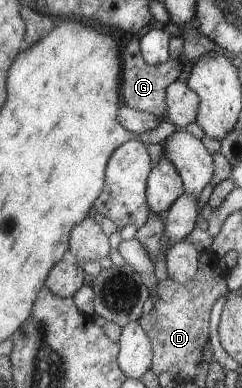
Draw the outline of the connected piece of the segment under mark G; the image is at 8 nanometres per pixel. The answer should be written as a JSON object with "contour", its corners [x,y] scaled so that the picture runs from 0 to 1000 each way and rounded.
{"contour":[[[579,90],[537,95],[537,106],[512,116],[508,142],[508,214],[504,240],[517,273],[541,281],[636,296],[645,304],[678,302],[690,289],[682,260],[686,229],[723,214],[752,188],[752,162],[727,152],[694,152],[678,165],[616,168],[591,152],[579,134]]]}

